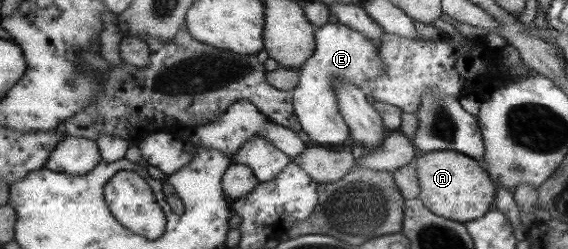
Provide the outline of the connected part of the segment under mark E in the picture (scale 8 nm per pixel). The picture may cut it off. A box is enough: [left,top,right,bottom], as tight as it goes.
[292,22,385,146]

